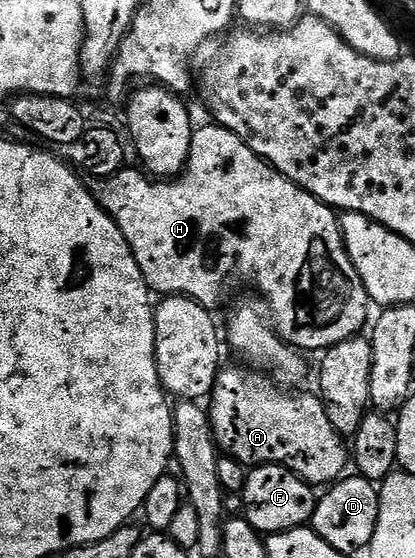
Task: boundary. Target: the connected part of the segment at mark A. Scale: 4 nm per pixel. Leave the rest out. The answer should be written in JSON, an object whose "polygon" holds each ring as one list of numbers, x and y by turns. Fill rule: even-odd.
{"polygon":[[239,366,220,369,211,390,209,413,216,447,247,468,285,466,315,488,342,479,343,469,349,466,349,446,343,443,344,435,329,424,322,401,314,393,288,392,274,381]]}

